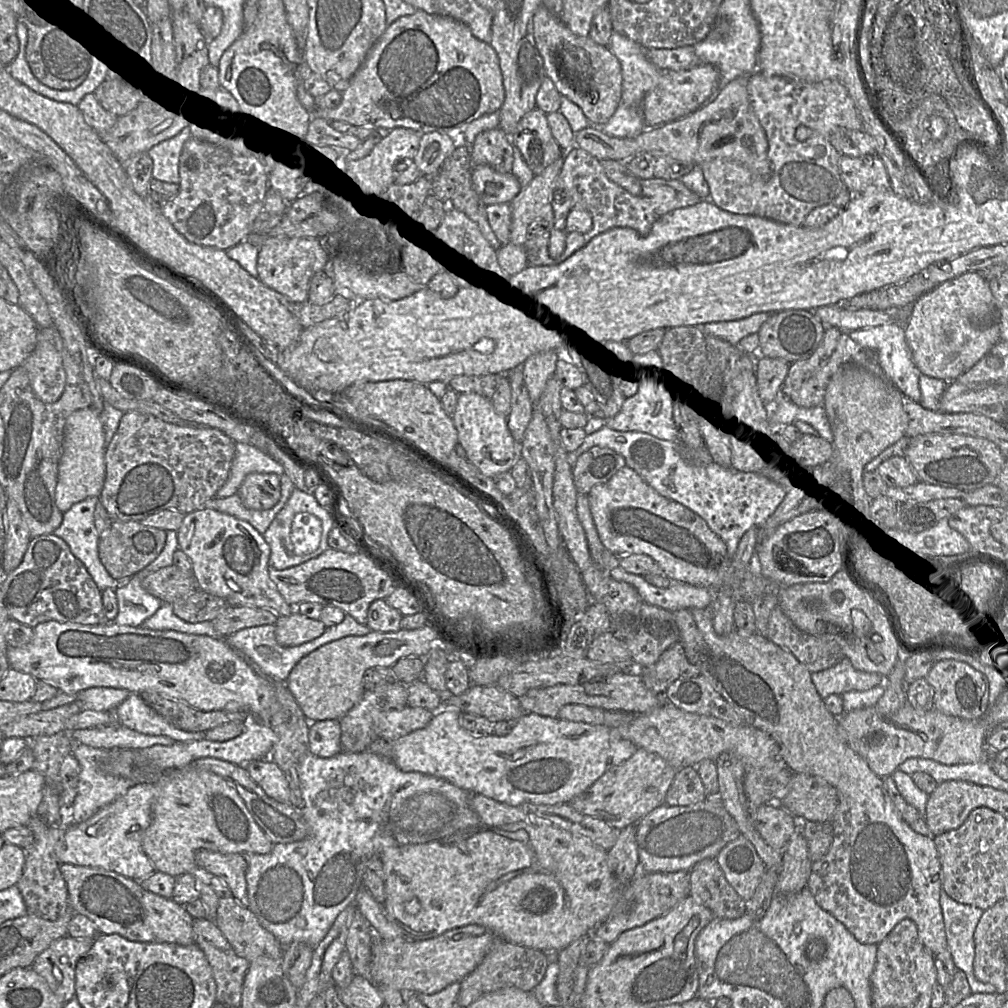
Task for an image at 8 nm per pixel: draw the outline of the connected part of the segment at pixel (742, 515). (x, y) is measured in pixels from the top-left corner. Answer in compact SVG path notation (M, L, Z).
M606 424L587 434L579 447L568 453L567 461L571 467L582 453L593 446L610 448L622 455L626 466L635 470L660 495L682 504L704 519L724 541L731 558L744 533L763 525L779 506L785 492L784 487L757 471L741 472L714 462L695 465L685 458L678 441L659 439L639 431L618 431Z

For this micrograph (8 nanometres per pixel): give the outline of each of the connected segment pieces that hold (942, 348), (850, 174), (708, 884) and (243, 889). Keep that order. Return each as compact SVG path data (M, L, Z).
M969 272L924 293L913 303L904 332L922 374L954 381L1000 340L999 311L988 281L978 272Z
M876 154L858 158L842 155L840 170L842 181L853 195L864 192L870 186L891 189L888 172Z
M707 858L689 871L690 895L719 919L737 919L746 914L744 901L726 880L716 859Z
M200 849L195 853L195 863L206 875L218 877L230 889L232 897L248 907L247 862L244 855Z

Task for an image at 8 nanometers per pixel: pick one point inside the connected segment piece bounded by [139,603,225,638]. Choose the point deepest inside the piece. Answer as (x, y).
(164, 618)

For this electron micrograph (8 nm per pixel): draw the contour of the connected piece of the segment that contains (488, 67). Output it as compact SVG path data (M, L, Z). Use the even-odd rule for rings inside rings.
M417 10L413 15L402 16L389 25L379 40L374 44L364 62L351 78L346 89L341 93L341 103L334 109L322 109L315 107L312 115L314 119L326 120L328 122L344 121L353 126L367 128L407 128L416 131L420 135L426 132L439 132L457 138L462 129L473 120L479 117L499 112L505 99L503 76L500 69L500 62L495 50L490 44L477 39L465 24L440 15L431 15L423 10Z

